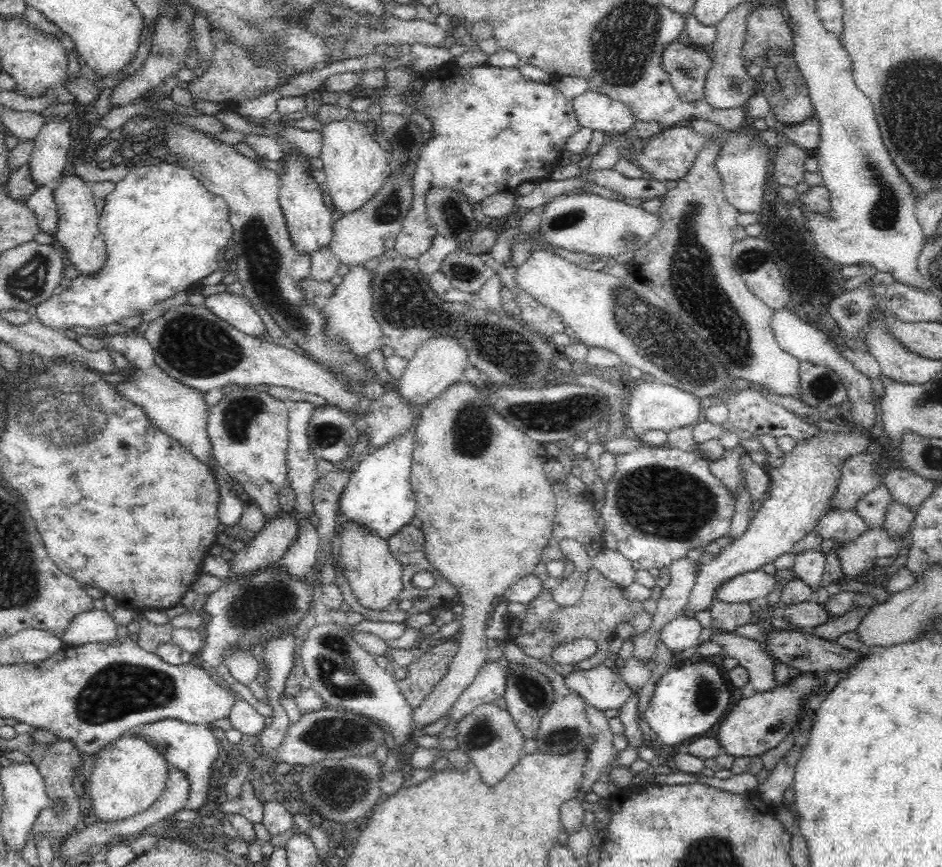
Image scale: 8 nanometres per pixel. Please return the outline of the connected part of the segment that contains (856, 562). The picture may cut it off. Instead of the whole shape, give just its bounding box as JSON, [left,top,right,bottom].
[836,528,908,580]

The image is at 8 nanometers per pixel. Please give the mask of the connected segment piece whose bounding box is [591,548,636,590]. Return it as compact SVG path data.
M606 548L598 557L592 559L591 564L606 579L616 583L622 590L635 582L636 567L618 553L618 550Z

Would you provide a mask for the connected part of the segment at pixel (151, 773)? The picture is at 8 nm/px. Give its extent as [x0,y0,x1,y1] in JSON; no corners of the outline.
[90,736,169,820]

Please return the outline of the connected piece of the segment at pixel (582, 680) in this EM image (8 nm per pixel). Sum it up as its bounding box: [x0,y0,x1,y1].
[564,665,633,711]

